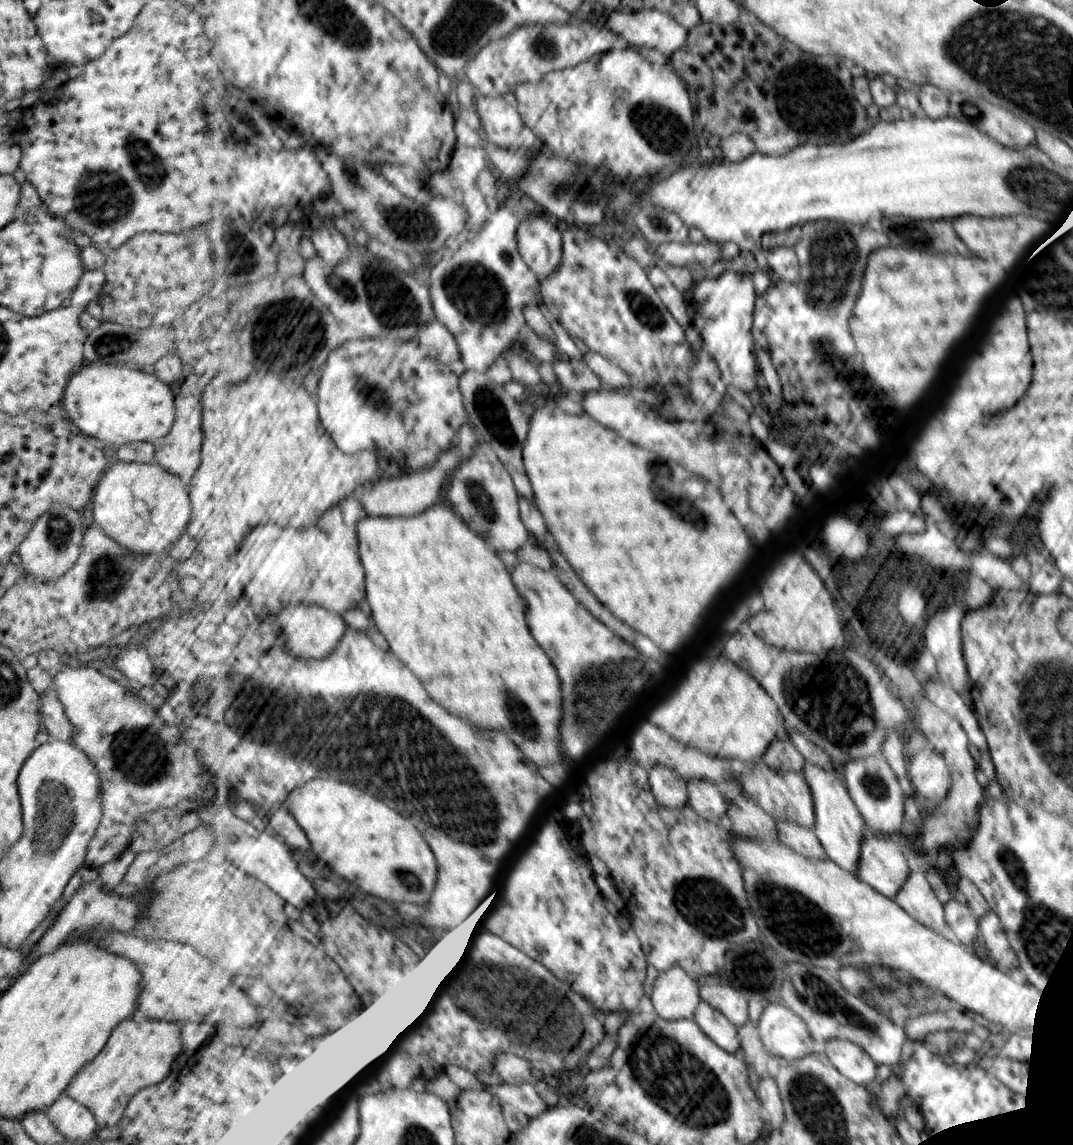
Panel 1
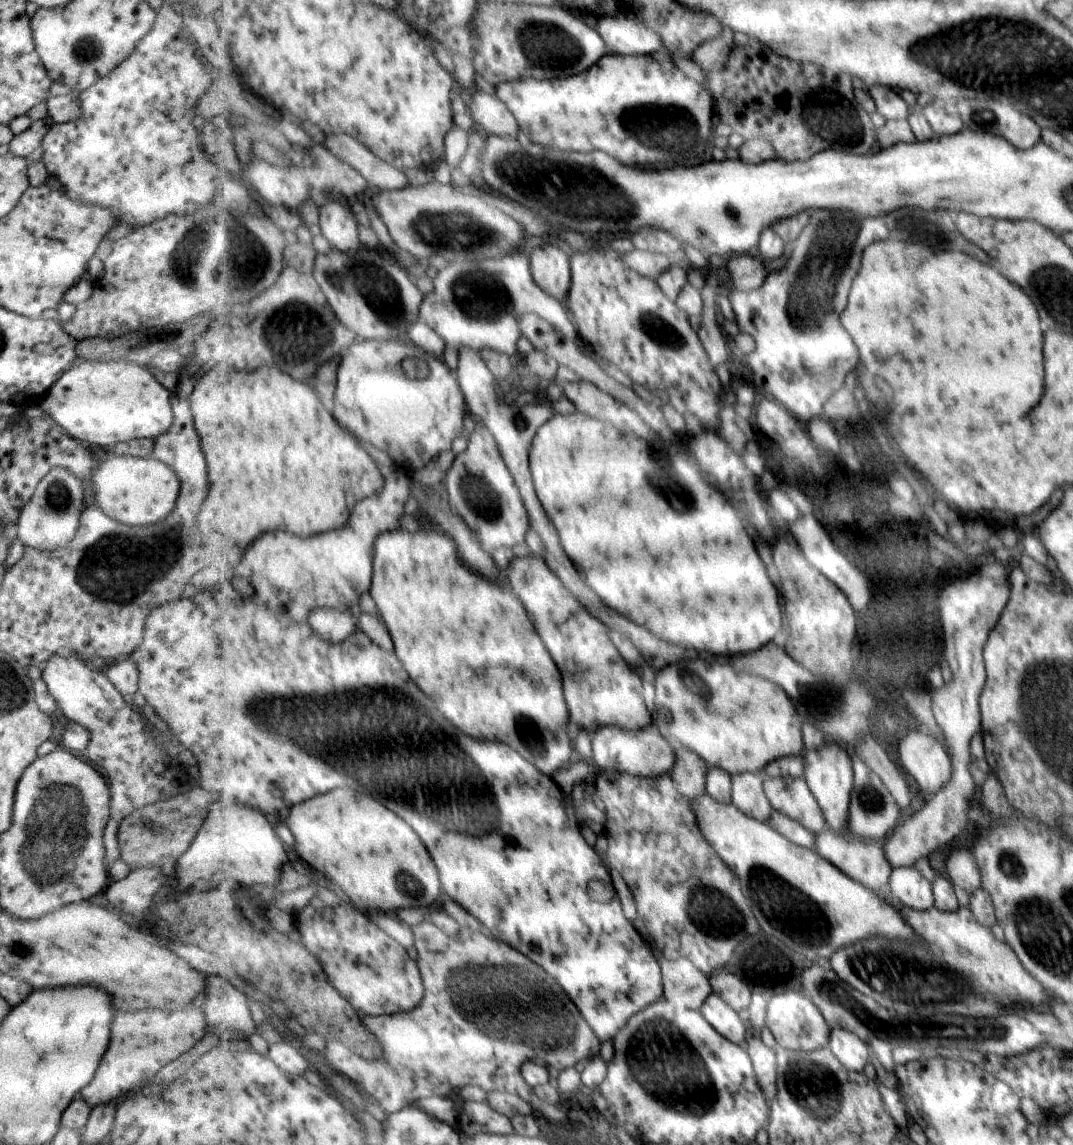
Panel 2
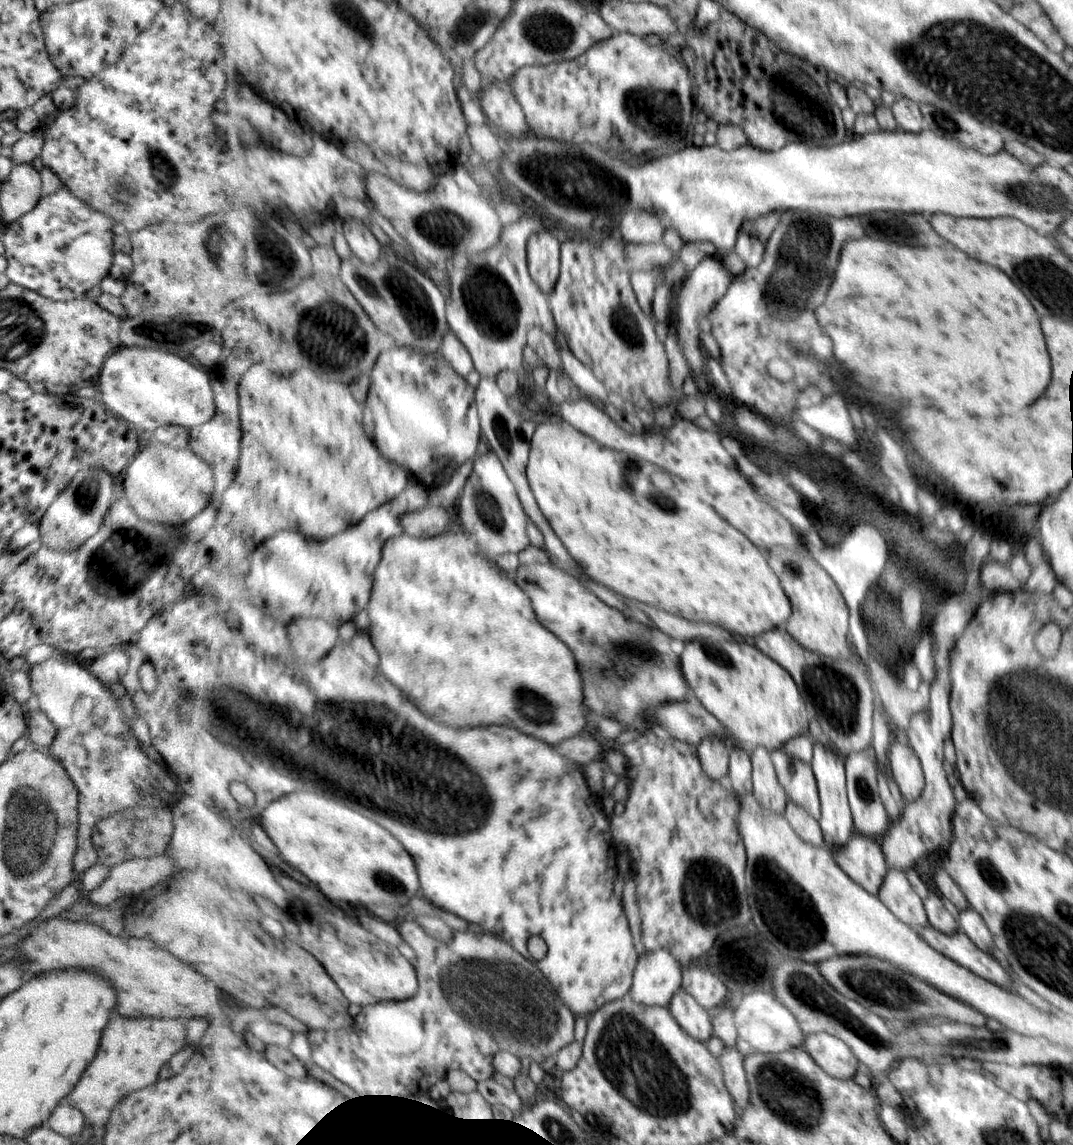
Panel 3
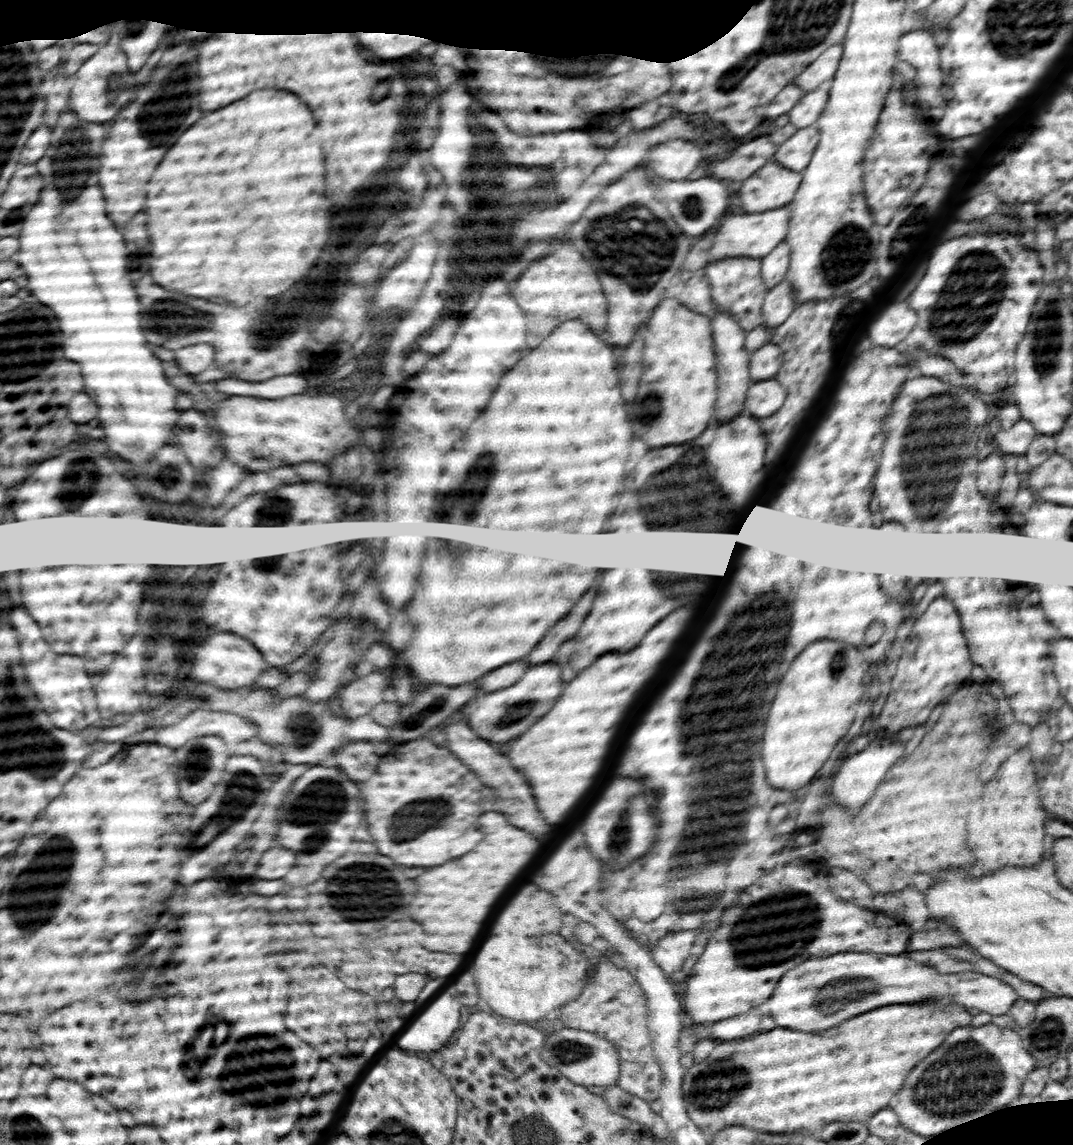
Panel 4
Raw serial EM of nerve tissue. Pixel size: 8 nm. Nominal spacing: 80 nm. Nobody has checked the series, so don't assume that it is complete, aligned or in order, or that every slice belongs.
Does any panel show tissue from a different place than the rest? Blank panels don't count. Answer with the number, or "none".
none

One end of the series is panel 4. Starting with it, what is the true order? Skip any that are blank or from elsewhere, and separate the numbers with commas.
4, 1, 3, 2

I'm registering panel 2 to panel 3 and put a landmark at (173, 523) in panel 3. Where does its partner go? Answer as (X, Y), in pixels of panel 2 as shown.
(151, 533)

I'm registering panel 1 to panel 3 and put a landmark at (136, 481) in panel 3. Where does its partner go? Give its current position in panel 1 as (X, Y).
(105, 497)

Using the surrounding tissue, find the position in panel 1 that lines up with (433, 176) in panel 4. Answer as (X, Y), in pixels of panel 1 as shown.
(916, 520)

